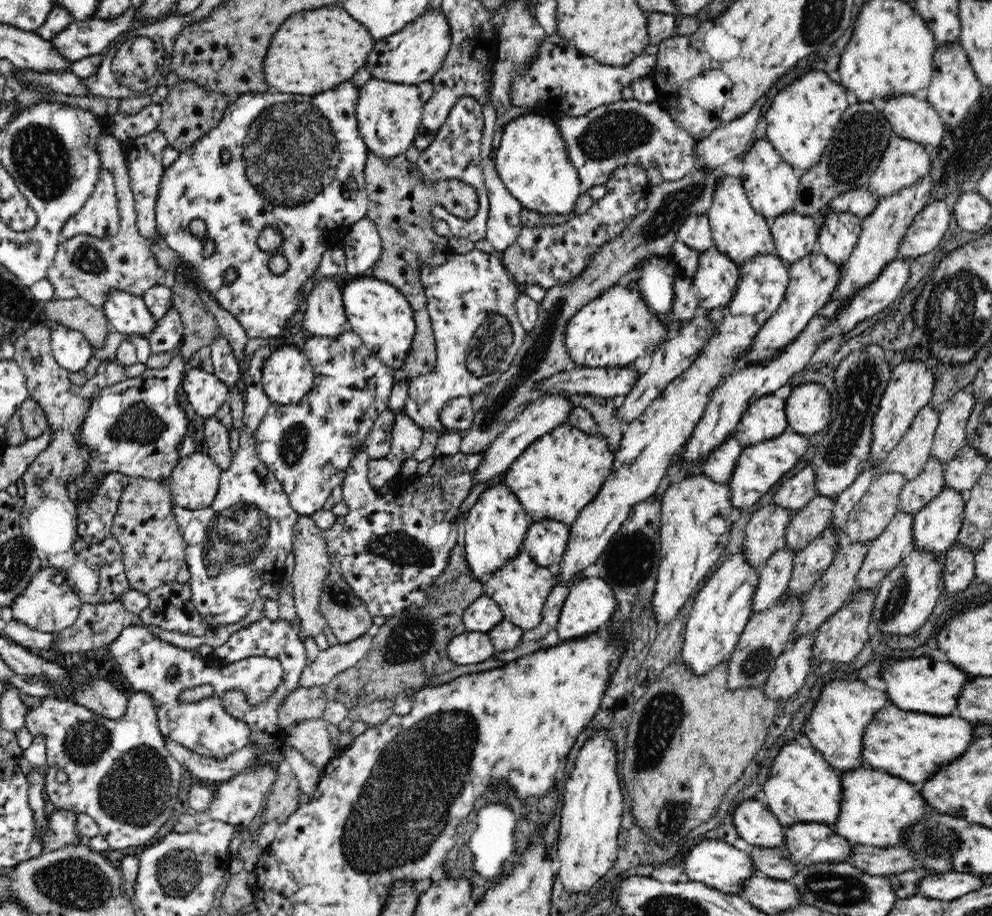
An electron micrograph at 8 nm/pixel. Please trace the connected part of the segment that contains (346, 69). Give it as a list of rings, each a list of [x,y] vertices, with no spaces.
[[[318,8],[295,13],[280,24],[264,54],[262,69],[270,90],[295,95],[320,94],[351,80],[356,70],[367,64],[375,42],[368,30],[344,8]]]

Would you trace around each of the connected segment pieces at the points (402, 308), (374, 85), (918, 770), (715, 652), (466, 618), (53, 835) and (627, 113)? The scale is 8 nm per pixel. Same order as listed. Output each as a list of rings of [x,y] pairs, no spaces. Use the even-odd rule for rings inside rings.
[[[353,276],[341,284],[342,304],[350,330],[354,331],[376,355],[377,362],[386,364],[391,370],[403,366],[410,342],[414,336],[414,317],[408,299],[390,283],[376,277]]]
[[[371,76],[359,88],[356,112],[358,128],[366,147],[378,157],[392,158],[405,154],[414,142],[422,120],[423,102],[417,85]]]
[[[888,706],[874,716],[874,722],[866,728],[864,734],[864,760],[869,768],[886,770],[906,782],[920,784],[932,778],[942,766],[960,758],[970,744],[976,740],[974,728],[970,722],[952,716],[930,716],[904,712],[896,706]]]
[[[742,553],[728,557],[710,579],[700,586],[686,620],[683,650],[679,662],[696,676],[709,673],[713,666],[728,660],[738,645],[738,638],[752,616],[752,596],[758,586],[758,575]]]
[[[486,594],[478,597],[463,614],[463,623],[468,632],[487,633],[503,619],[500,605]]]
[[[52,807],[46,814],[46,829],[41,844],[44,852],[60,850],[85,841],[76,826],[78,814],[65,808]],[[83,840],[83,841],[79,841]]]
[[[621,99],[599,106],[590,110],[589,113],[582,114],[582,116],[563,115],[561,120],[556,121],[556,123],[564,137],[572,165],[578,171],[581,186],[586,189],[605,185],[610,175],[618,168],[636,166],[646,171],[650,168],[656,168],[662,173],[666,181],[674,182],[679,178],[684,178],[699,164],[695,150],[700,139],[694,138],[685,128],[678,125],[669,111],[658,106],[656,100],[654,102],[640,102],[636,99]]]

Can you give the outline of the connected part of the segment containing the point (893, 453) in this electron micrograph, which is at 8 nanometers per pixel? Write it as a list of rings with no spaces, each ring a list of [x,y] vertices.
[[[926,405],[920,410],[912,426],[890,451],[884,462],[886,473],[898,473],[913,481],[931,458],[934,432],[939,424],[939,411]]]

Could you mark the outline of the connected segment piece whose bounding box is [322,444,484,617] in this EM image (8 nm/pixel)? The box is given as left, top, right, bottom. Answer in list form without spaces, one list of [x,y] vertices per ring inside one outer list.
[[[365,444],[356,446],[354,458],[350,460],[341,484],[343,502],[348,505],[349,513],[338,517],[332,527],[322,532],[322,536],[326,539],[332,569],[338,571],[347,585],[366,603],[370,614],[374,617],[395,617],[413,606],[423,609],[429,601],[427,596],[433,582],[445,572],[453,548],[457,545],[459,520],[464,519],[460,507],[470,496],[475,472],[484,455],[460,451],[454,456],[437,456],[424,477],[413,477],[406,490],[392,490],[382,496],[369,483],[368,465],[371,458],[365,450]]]

